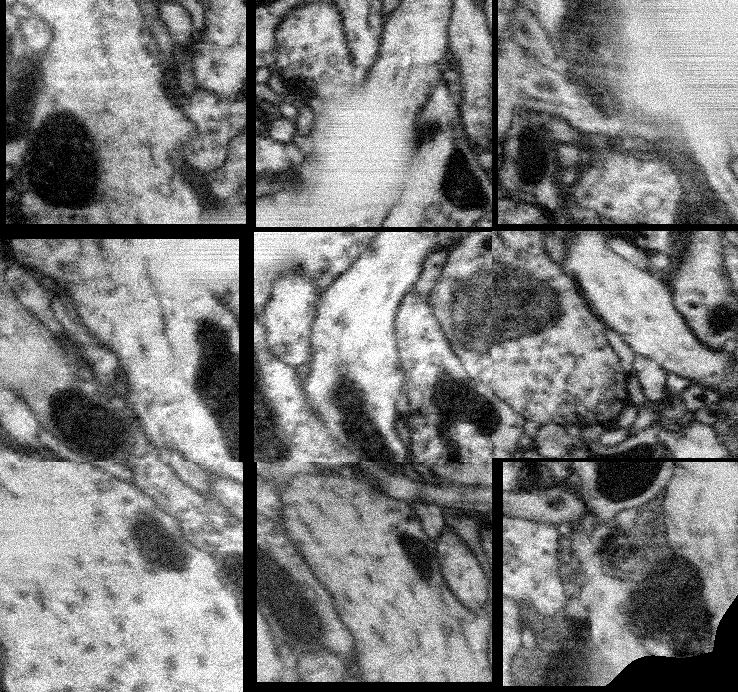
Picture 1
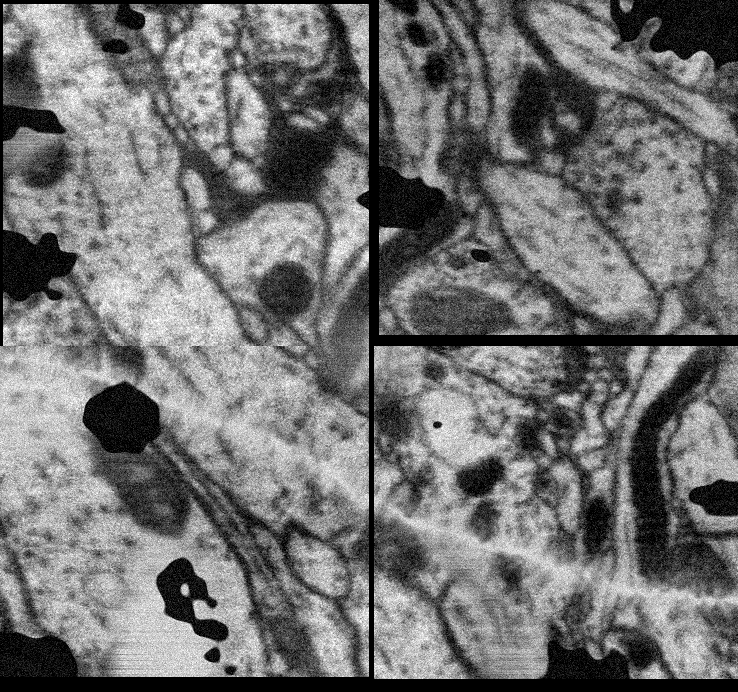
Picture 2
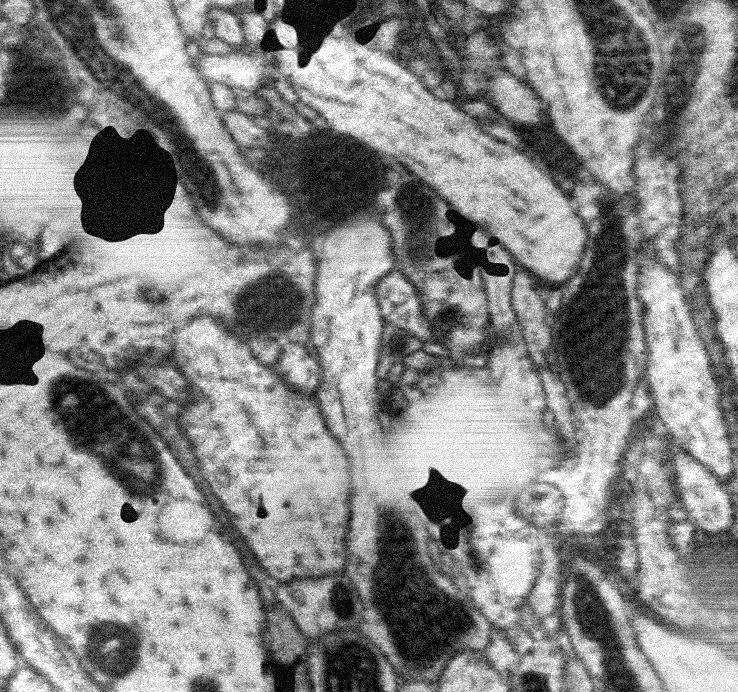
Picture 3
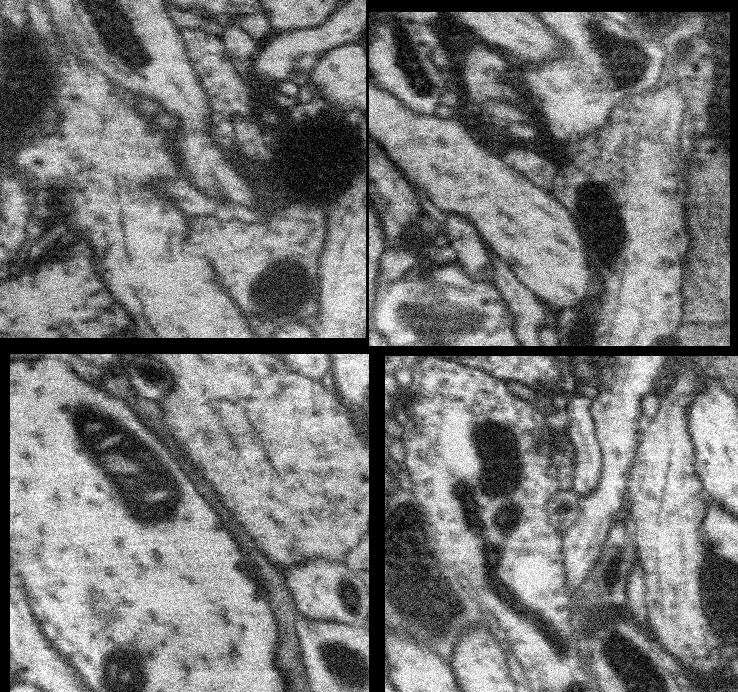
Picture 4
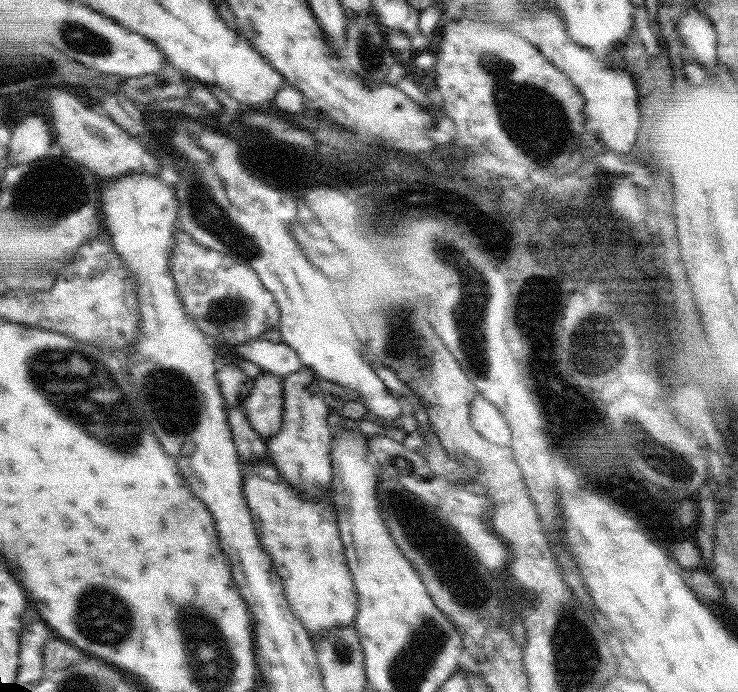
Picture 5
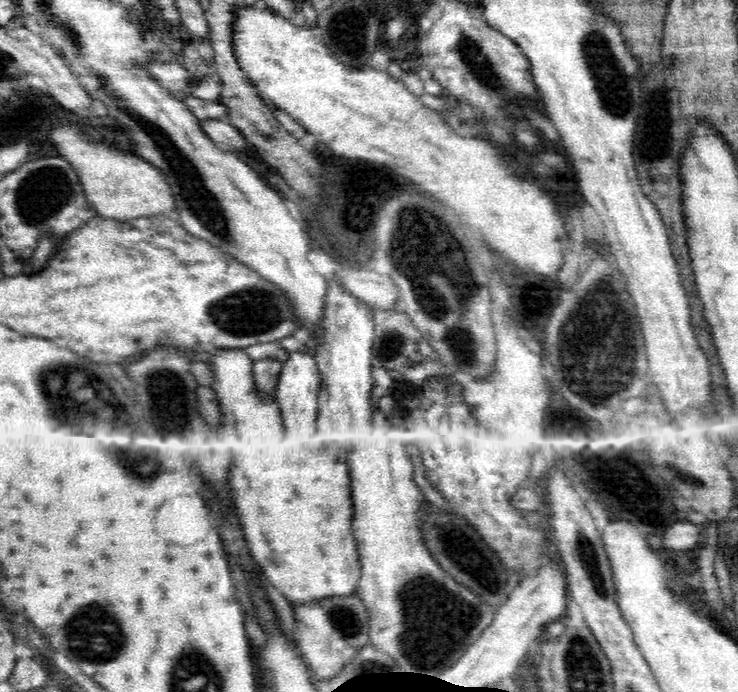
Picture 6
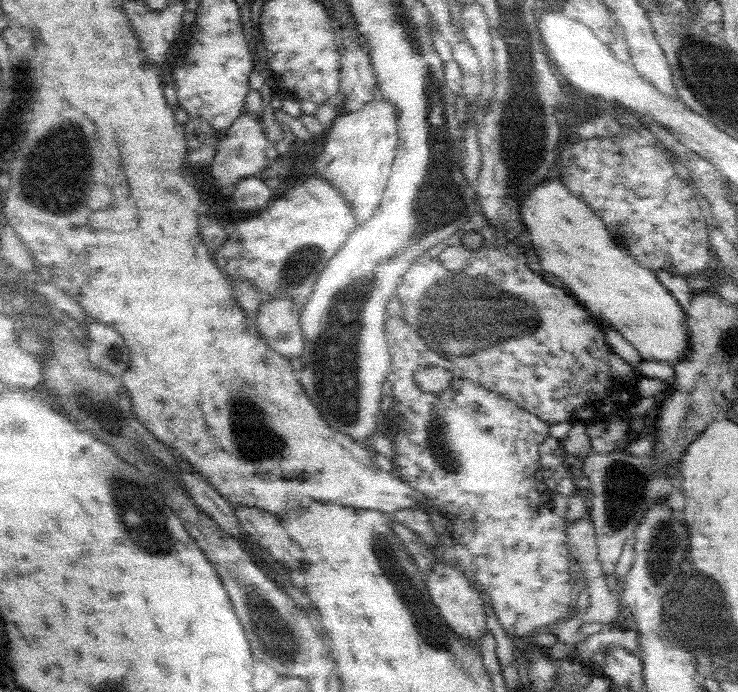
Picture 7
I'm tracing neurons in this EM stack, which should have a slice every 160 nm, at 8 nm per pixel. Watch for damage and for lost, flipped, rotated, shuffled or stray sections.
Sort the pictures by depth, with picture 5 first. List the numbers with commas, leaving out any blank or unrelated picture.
5, 6, 3, 4, 2, 7, 1

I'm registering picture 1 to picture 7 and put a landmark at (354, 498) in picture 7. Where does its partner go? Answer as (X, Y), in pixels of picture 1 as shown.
(370, 489)

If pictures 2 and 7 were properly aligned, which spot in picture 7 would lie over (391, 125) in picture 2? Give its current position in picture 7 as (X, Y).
(391, 126)

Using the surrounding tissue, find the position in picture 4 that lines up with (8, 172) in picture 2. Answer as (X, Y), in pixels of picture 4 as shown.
(10, 157)

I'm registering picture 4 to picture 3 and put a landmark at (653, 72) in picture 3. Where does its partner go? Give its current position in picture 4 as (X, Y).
(644, 83)

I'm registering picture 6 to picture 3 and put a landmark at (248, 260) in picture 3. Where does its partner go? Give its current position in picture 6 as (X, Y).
(251, 264)

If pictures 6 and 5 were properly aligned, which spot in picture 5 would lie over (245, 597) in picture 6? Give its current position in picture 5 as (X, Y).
(252, 593)

